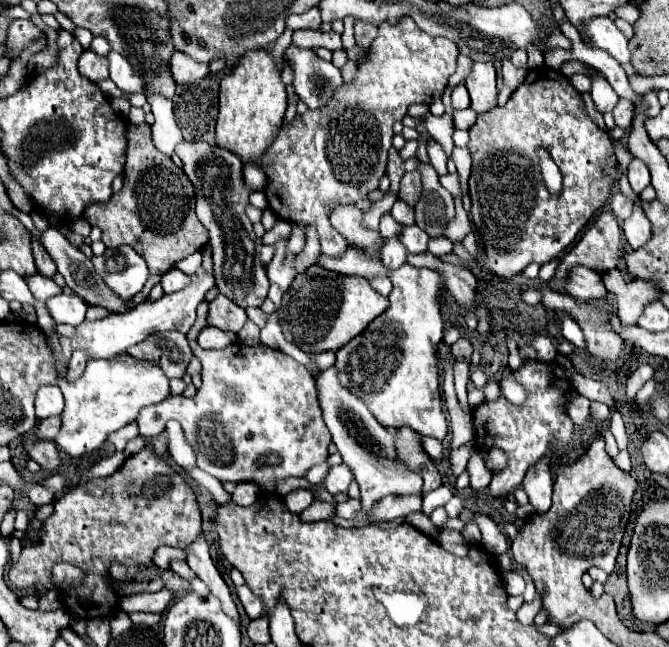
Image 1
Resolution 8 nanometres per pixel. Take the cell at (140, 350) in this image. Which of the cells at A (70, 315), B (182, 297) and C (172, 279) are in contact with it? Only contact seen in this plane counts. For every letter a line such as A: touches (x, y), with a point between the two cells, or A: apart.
A: apart
B: touches (154, 333)
C: apart

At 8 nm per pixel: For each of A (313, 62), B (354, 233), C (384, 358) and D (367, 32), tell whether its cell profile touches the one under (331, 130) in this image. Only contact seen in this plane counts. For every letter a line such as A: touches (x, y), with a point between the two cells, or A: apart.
A: touches (328, 99)
B: touches (330, 221)
C: touches (334, 257)
D: touches (375, 36)

